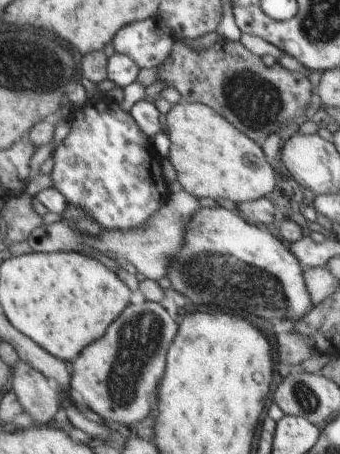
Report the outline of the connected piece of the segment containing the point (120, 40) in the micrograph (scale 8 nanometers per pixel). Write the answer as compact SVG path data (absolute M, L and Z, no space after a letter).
M162 17L124 25L112 39L115 53L131 57L139 69L154 68L167 59L175 43L173 31Z

